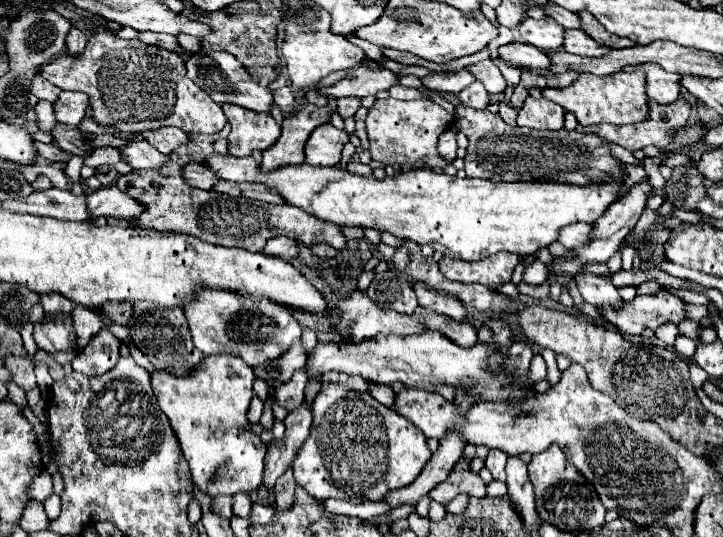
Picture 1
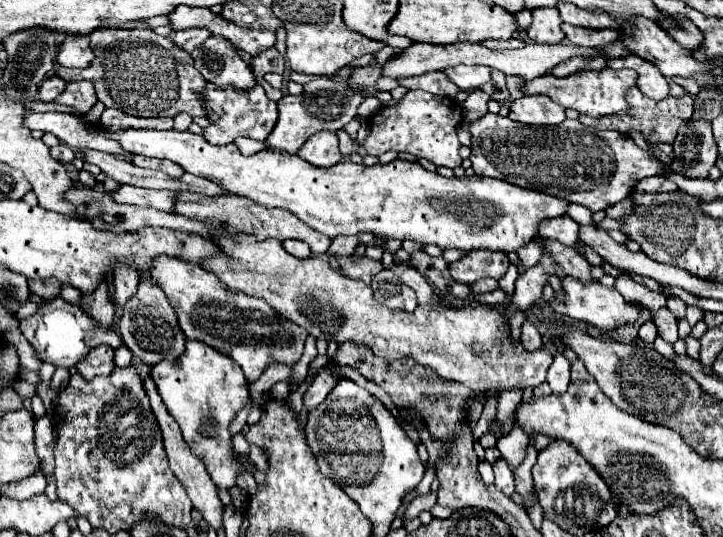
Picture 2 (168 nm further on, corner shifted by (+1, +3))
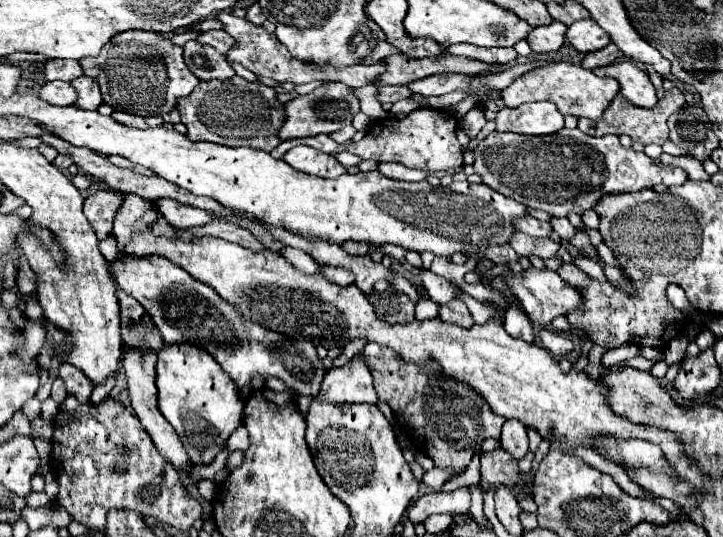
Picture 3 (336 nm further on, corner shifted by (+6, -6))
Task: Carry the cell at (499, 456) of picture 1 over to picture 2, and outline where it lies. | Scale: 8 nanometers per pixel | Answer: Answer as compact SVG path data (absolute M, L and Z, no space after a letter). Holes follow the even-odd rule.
M499 459L497 463L493 463L493 471L495 471L495 485L507 495L511 497L515 493L515 483L513 483L513 473L509 469L509 465Z

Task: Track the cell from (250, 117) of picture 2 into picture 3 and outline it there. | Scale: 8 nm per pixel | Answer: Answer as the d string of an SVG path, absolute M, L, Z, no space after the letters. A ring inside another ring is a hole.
M234 76L230 82L200 82L190 96L180 98L178 112L182 114L182 124L188 128L186 136L192 142L248 146L270 152L278 144L276 132L282 126L284 106L276 100L274 88Z

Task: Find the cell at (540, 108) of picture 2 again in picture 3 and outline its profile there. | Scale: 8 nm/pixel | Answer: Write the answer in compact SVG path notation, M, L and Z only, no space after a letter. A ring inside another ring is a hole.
M550 102L520 104L518 108L500 108L496 116L498 132L516 134L554 134L564 128L564 116Z

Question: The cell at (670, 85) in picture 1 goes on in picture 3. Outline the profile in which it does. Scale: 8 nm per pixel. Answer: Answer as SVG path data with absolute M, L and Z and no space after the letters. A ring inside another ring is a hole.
M628 60L610 64L610 66L602 66L602 68L594 68L592 72L598 76L616 78L620 82L620 92L634 106L654 108L654 104L658 104L658 96L656 96L656 90L650 82L648 74L640 66L636 66Z

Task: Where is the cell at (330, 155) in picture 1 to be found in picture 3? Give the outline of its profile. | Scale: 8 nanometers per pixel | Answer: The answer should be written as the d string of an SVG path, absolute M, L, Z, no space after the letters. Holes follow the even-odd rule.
M296 146L284 154L284 162L288 162L292 168L320 176L320 178L338 178L346 172L346 168L330 154L324 154L312 146Z

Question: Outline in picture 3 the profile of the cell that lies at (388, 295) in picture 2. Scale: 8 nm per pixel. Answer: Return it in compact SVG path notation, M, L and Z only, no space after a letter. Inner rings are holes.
M388 282L380 286L380 292L368 294L368 300L378 318L390 324L408 324L414 320L414 304L406 294L394 290Z

